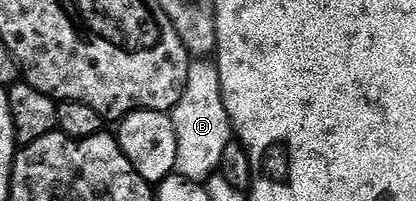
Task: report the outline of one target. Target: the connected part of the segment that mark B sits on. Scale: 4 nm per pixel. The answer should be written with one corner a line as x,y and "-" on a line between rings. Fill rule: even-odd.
211,60
192,61
181,100
170,111
173,128
176,129
177,158
174,173
185,180
203,184
217,173
221,155
233,141
231,117
225,108
221,92
221,76
218,65

